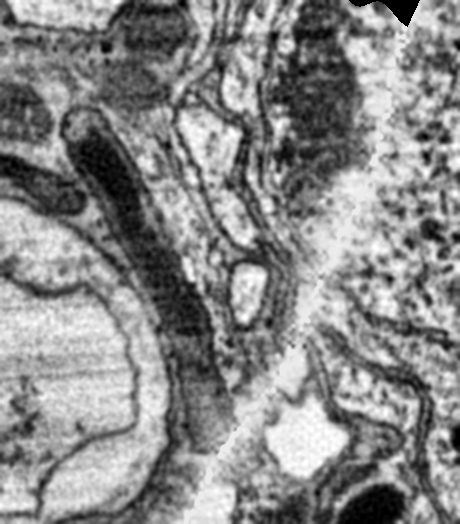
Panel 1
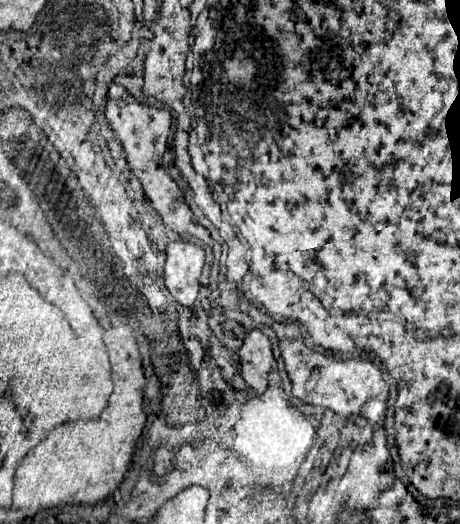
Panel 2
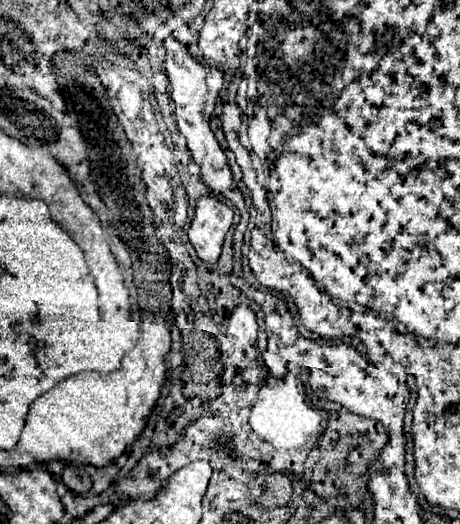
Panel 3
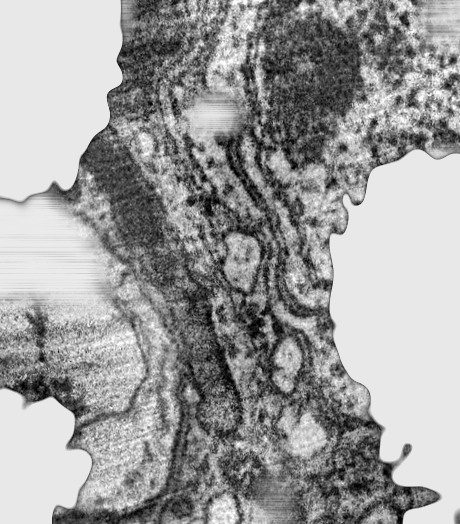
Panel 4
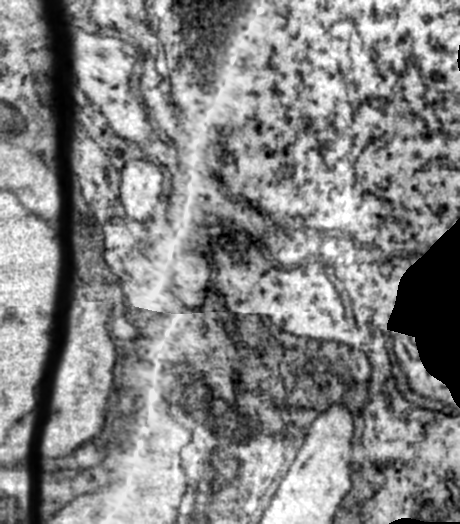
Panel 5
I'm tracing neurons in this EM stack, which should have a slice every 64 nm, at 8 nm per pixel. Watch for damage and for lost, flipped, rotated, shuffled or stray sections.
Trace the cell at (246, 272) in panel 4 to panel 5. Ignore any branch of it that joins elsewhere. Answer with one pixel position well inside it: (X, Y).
(140, 181)

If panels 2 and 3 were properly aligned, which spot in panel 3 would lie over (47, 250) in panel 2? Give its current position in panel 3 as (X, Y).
(80, 188)

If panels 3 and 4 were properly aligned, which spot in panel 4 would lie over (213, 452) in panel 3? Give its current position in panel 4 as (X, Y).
(237, 479)

